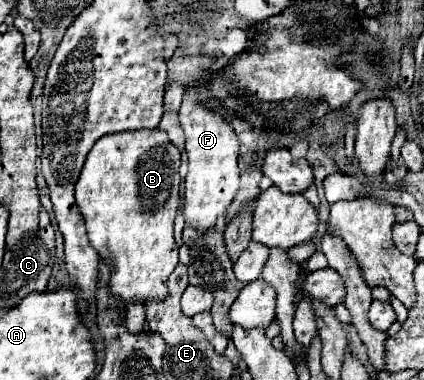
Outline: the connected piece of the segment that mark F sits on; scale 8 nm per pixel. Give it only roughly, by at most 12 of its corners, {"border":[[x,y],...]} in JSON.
{"border":[[186,86],[184,216],[212,228],[238,192],[238,138]]}

